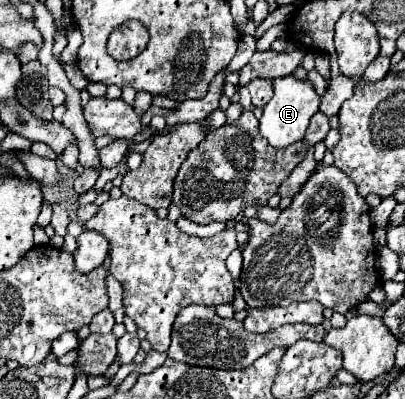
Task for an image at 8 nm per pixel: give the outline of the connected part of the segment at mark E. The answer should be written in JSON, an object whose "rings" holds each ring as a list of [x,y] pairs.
{"rings":[[[283,76],[273,80],[273,98],[265,104],[261,116],[261,136],[273,148],[285,148],[293,142],[299,142],[309,126],[309,120],[319,110],[321,96],[315,92],[309,80],[297,80],[295,76]]]}

